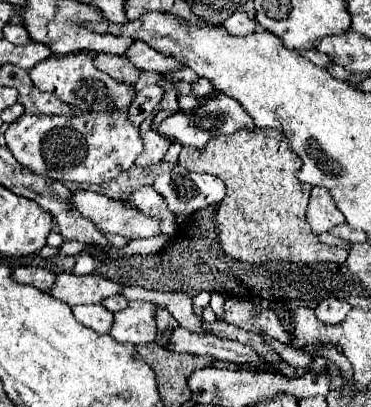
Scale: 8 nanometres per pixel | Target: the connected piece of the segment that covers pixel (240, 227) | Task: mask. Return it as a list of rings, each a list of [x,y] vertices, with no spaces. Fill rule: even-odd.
[[[237,130],[231,136],[209,140],[203,150],[185,146],[179,164],[193,172],[219,176],[227,186],[227,196],[217,208],[219,242],[225,254],[249,264],[273,260],[283,262],[345,262],[347,250],[321,244],[307,224],[307,204],[311,186],[295,178],[297,156],[289,152],[287,138],[277,130]]]

